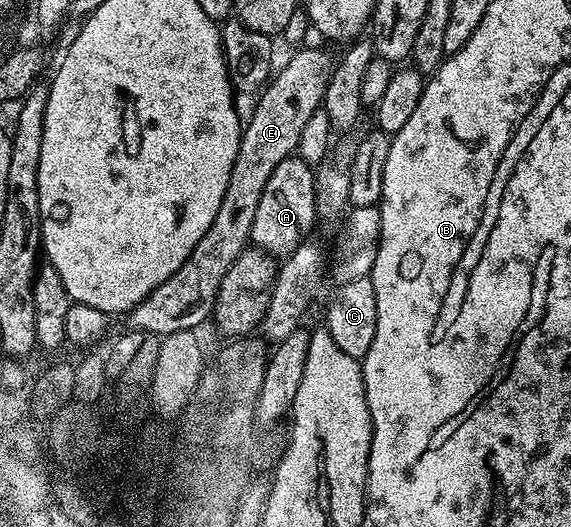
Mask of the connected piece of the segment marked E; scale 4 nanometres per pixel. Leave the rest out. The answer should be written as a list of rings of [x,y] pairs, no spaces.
[[[303,48],[300,52],[293,53],[288,58],[287,65],[280,72],[278,69],[266,87],[258,93],[259,101],[256,102],[251,117],[248,120],[246,117],[242,125],[237,158],[233,162],[233,174],[229,174],[229,186],[225,186],[225,198],[221,198],[221,207],[217,209],[217,218],[213,218],[213,226],[205,230],[205,238],[197,242],[193,254],[189,254],[187,261],[160,288],[150,292],[138,306],[126,313],[126,327],[130,331],[151,332],[154,336],[162,338],[174,332],[199,330],[206,320],[208,323],[212,319],[221,278],[229,274],[233,262],[237,262],[239,255],[249,247],[253,218],[257,218],[257,205],[261,202],[261,194],[265,194],[265,182],[269,182],[269,177],[278,163],[298,149],[303,127],[315,112],[320,111],[332,67],[333,56],[331,60],[329,53],[322,52],[319,48]]]

